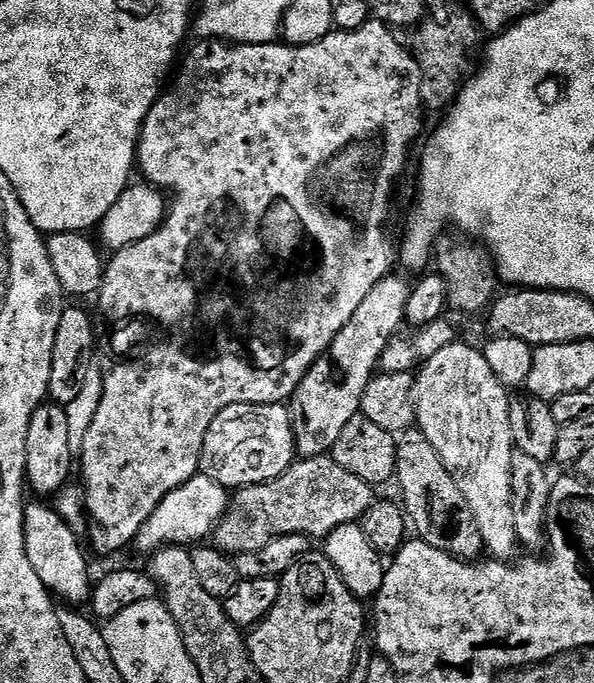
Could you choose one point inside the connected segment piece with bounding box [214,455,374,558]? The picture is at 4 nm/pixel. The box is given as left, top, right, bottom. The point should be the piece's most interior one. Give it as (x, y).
(314, 497)

